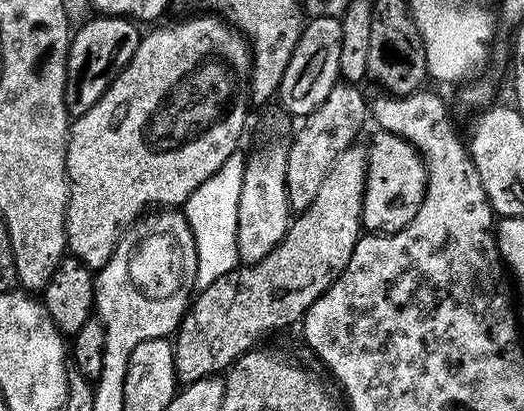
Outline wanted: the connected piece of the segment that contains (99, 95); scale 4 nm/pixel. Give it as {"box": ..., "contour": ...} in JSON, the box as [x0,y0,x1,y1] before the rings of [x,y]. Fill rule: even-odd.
{"box":[65,17,143,119],"contour":[[[91,17],[82,20],[78,29],[77,26],[73,29],[69,39],[65,68],[65,106],[73,119],[91,111],[91,107],[103,99],[103,91],[107,91],[107,87],[111,87],[113,80],[131,63],[131,55],[135,55],[135,47],[139,47],[143,36],[142,30],[137,30],[140,29],[138,22],[128,17]]]}

